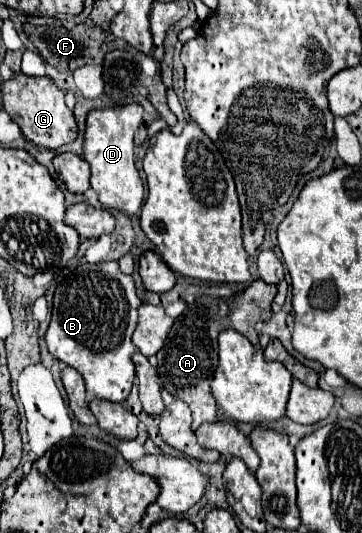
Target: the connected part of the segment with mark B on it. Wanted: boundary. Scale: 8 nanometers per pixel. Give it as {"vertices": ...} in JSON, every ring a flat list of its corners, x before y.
{"vertices":[[117,262,81,264,57,286,45,342,57,360,81,372,89,396,109,402,123,402,129,396,135,378,133,354,137,352,131,334,139,304,133,278,123,274]]}

